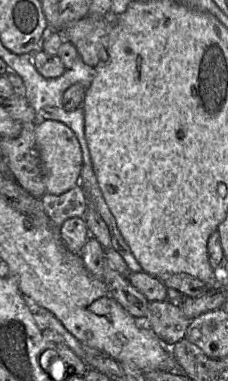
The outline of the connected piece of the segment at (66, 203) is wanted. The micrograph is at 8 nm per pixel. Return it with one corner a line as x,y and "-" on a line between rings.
79,182
60,195
45,193
40,200
55,228
62,226
69,218
83,217
87,210
86,194

